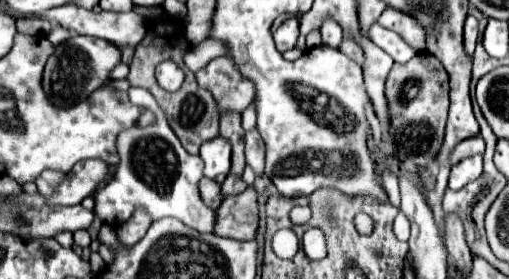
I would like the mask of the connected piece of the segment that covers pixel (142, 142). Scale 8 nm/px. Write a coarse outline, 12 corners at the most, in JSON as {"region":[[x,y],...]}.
{"region":[[150,91],[156,123],[118,135],[120,165],[94,213],[126,223],[136,205],[212,233],[200,155],[190,155]]}

